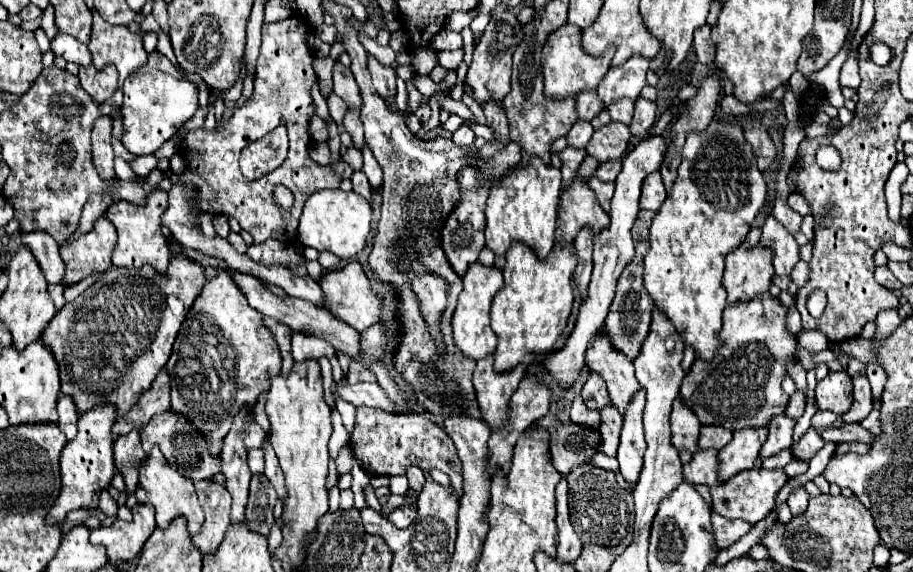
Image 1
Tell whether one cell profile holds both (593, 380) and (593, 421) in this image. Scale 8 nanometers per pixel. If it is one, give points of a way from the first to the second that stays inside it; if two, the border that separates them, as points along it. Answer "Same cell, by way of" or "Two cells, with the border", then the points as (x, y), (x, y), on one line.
Two cells, with the border (580, 395), (582, 396), (582, 399), (585, 401), (587, 408), (593, 409), (594, 411), (599, 411)

